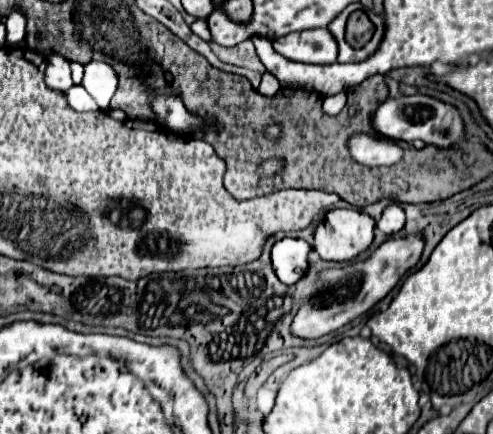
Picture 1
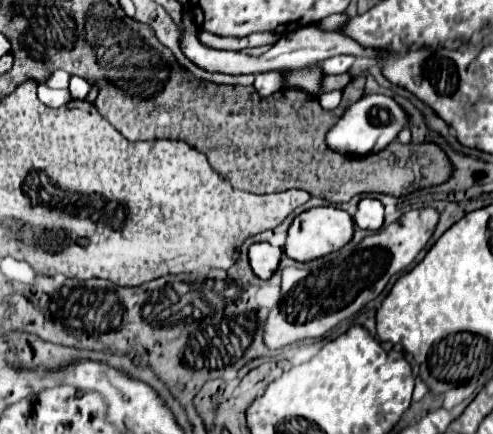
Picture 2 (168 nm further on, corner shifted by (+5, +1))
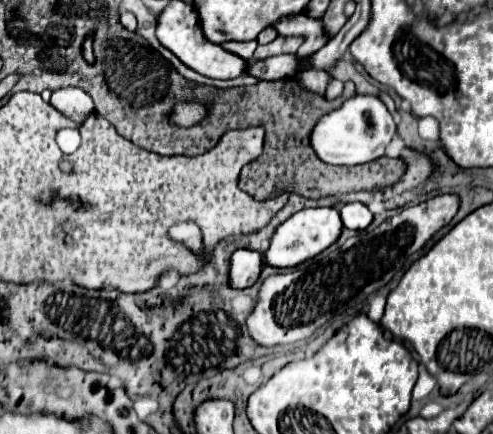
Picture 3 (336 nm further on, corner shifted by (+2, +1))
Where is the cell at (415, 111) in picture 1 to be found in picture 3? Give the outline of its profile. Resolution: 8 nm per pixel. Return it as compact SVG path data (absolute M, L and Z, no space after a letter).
M356 94L346 100L340 108L328 112L314 124L310 132L310 146L314 146L316 156L334 166L356 166L378 160L384 156L384 148L396 134L396 124L392 114L386 110L382 100L368 94Z

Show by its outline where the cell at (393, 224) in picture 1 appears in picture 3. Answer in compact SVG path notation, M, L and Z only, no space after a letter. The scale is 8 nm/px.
M350 202L340 208L340 218L342 218L344 228L364 230L372 222L372 212L360 202Z

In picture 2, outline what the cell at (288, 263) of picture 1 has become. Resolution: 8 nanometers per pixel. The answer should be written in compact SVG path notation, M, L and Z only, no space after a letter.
M257 242L249 248L251 268L261 280L269 280L275 274L281 258L283 258L283 248L273 246L269 242Z

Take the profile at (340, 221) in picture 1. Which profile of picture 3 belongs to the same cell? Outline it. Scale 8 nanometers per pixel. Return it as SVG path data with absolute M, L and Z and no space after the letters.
M304 208L276 228L268 250L264 252L264 264L274 268L298 266L304 260L314 258L316 254L326 250L330 244L334 244L340 232L342 232L342 220L336 208Z

